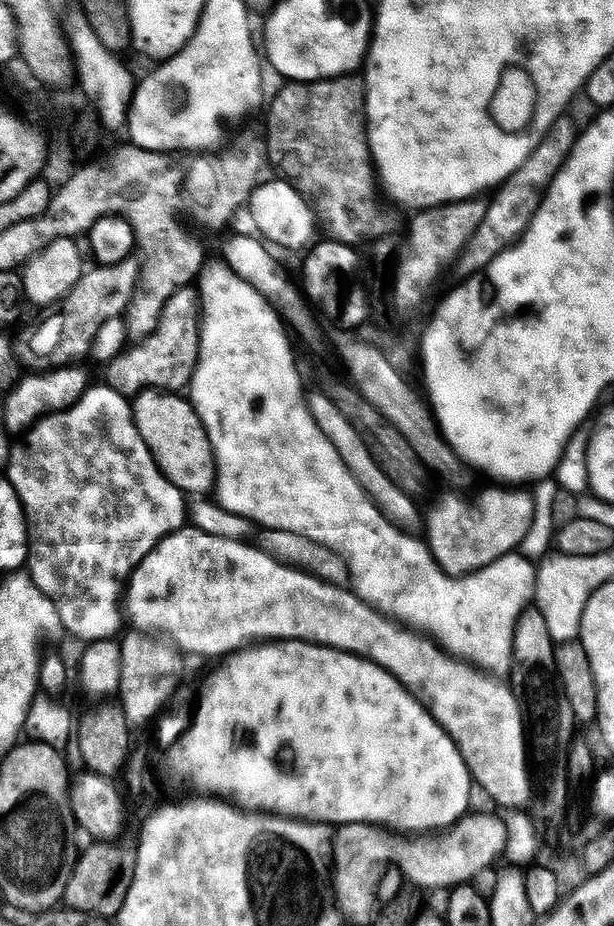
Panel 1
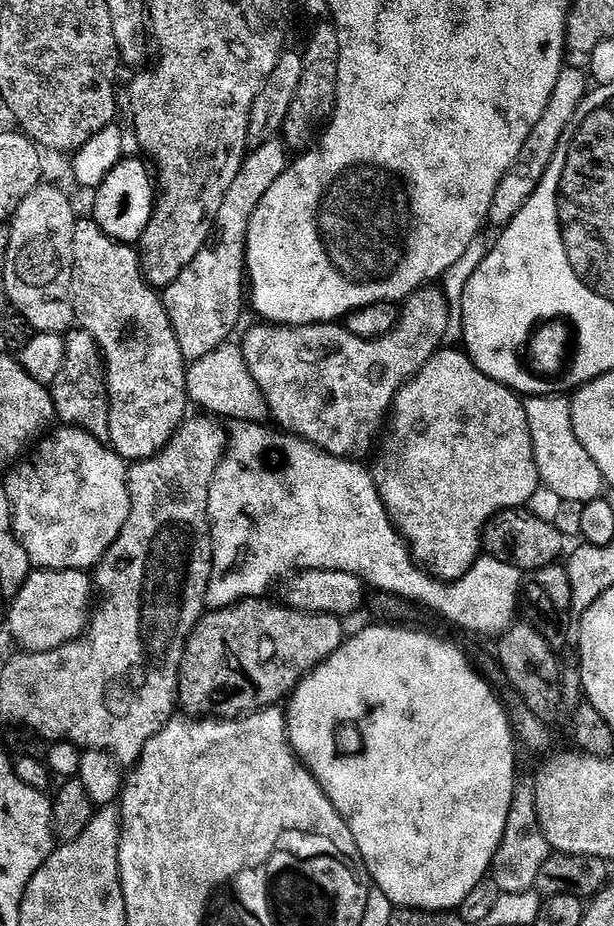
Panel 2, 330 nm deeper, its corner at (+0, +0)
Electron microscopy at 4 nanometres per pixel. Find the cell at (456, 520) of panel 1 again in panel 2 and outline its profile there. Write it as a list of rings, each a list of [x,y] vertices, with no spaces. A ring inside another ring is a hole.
[[[446,348],[433,354],[426,362],[426,366],[422,366],[422,370],[418,375],[413,380],[408,381],[404,389],[396,395],[395,405],[390,412],[392,433],[388,437],[386,437],[387,435],[383,437],[382,448],[384,444],[384,453],[381,454],[376,468],[374,467],[374,479],[376,487],[380,490],[380,496],[383,497],[384,504],[388,507],[389,515],[392,517],[397,529],[410,541],[411,547],[413,549],[420,548],[421,554],[426,559],[432,560],[433,566],[436,567],[437,573],[435,572],[435,575],[437,577],[448,582],[455,582],[461,576],[466,575],[476,565],[476,561],[481,559],[484,530],[488,527],[488,521],[510,508],[528,506],[531,499],[534,498],[534,494],[541,491],[542,481],[534,458],[534,442],[530,434],[530,422],[526,418],[524,400],[511,388],[487,376],[472,361],[472,357],[468,355],[467,351],[455,352],[452,348]]]

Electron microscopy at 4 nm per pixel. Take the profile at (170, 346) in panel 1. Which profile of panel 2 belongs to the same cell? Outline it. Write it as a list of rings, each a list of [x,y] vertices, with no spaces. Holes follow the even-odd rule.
[[[273,138],[257,144],[244,157],[238,178],[226,190],[222,207],[212,227],[212,239],[190,266],[178,274],[174,283],[163,289],[164,304],[178,334],[185,361],[191,362],[210,354],[218,346],[229,343],[232,331],[246,308],[246,265],[248,263],[248,231],[252,216],[258,210],[266,190],[282,178],[289,166],[290,155],[285,141]]]

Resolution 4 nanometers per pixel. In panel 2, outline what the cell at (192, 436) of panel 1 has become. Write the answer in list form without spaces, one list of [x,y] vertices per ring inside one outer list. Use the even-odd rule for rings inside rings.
[[[77,219],[75,323],[88,331],[100,348],[108,386],[110,447],[126,462],[157,456],[185,423],[184,415],[190,409],[188,368],[178,334],[163,295],[144,274],[141,253],[132,248],[131,243],[108,236],[95,219]]]

